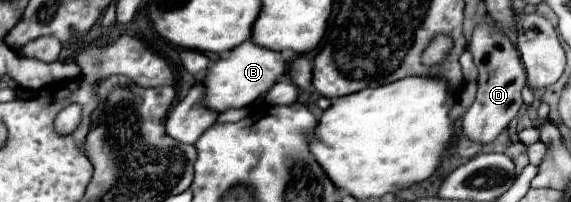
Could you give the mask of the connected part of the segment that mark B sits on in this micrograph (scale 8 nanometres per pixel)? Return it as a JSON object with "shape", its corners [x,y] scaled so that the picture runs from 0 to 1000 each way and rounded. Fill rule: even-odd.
{"shape":[[[427,203],[424,223],[382,282],[375,322],[354,381],[347,381],[361,441],[357,530],[368,530],[368,550],[378,559],[392,559],[399,540],[438,520],[452,470],[466,460],[480,421],[483,381],[501,351],[501,322],[504,312],[494,282],[494,262],[452,233],[441,203]]]}

